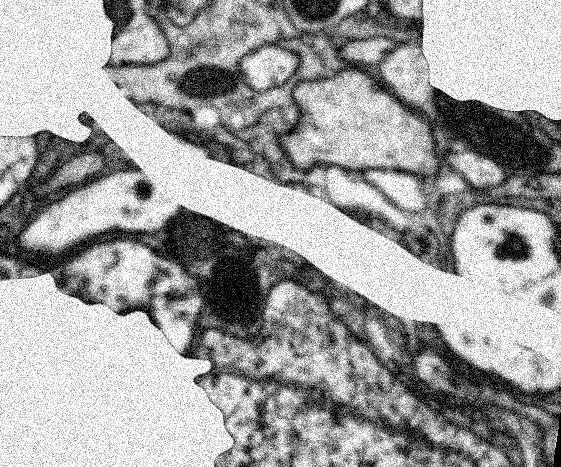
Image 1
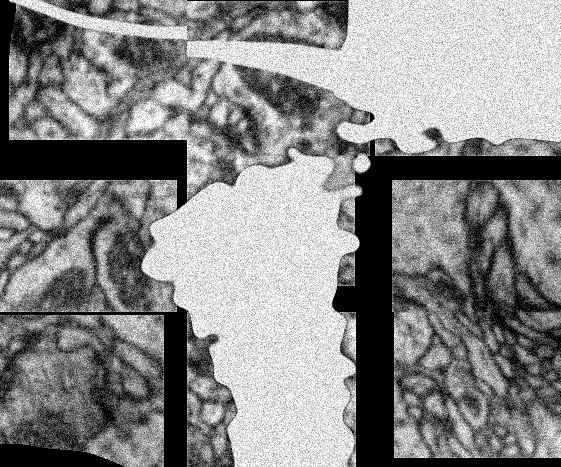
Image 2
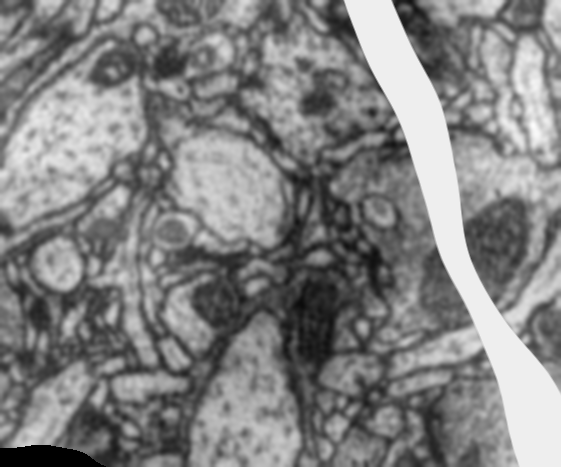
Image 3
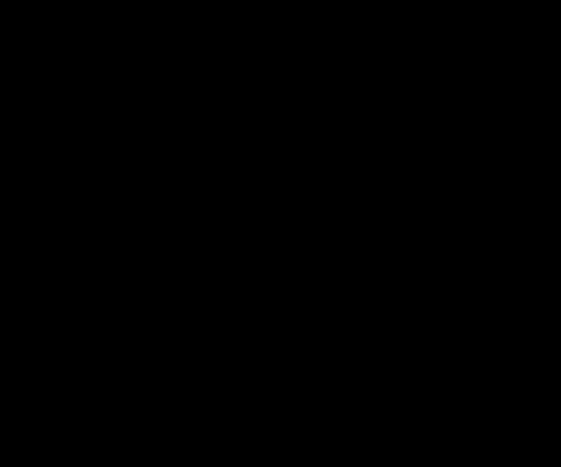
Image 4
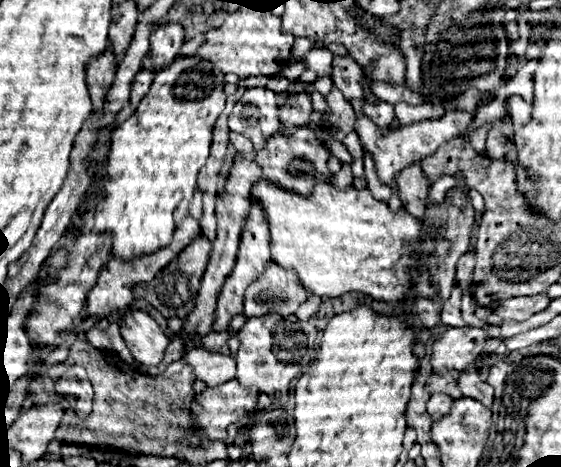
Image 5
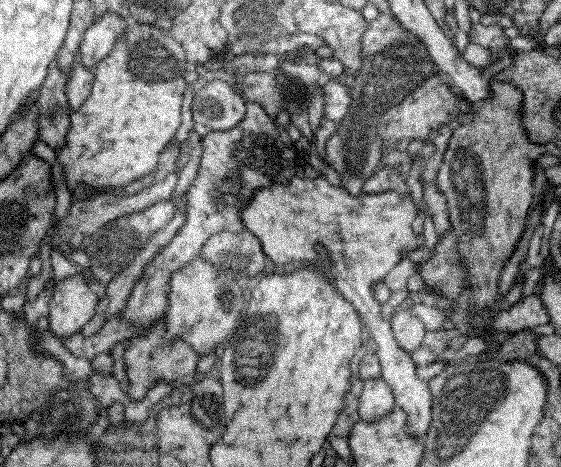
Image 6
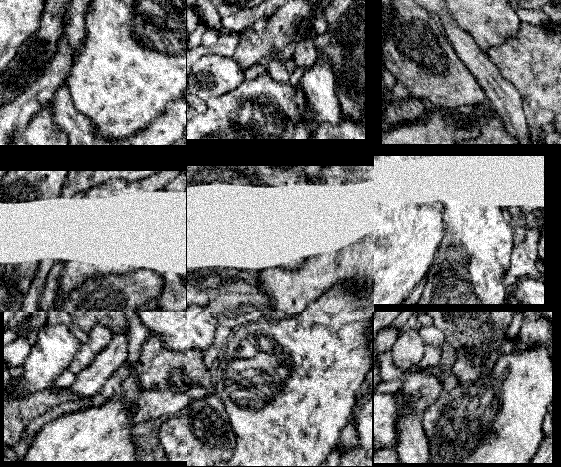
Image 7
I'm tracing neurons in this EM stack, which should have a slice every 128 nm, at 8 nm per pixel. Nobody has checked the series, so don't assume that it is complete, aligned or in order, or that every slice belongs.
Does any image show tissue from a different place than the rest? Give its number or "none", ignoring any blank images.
1

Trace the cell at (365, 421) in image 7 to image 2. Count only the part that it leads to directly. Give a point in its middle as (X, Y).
(212, 414)

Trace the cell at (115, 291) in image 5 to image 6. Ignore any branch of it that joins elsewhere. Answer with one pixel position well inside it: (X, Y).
(88, 215)

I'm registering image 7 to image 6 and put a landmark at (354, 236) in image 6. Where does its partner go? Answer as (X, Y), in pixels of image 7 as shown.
(362, 290)

